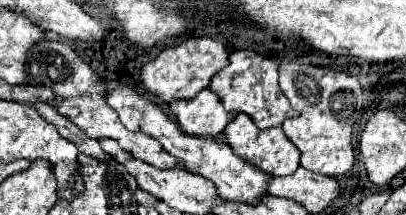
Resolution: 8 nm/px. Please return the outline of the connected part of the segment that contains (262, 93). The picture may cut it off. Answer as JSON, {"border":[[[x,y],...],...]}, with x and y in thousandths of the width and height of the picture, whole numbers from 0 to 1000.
{"border":[[[584,233],[564,260],[564,307],[539,326],[525,363],[515,409],[544,456],[554,512],[603,521],[638,595],[672,595],[692,586],[702,549],[732,540],[732,512],[712,493],[712,465],[687,409],[682,381],[682,288],[663,260],[633,251],[623,233]]]}

